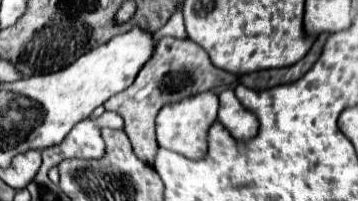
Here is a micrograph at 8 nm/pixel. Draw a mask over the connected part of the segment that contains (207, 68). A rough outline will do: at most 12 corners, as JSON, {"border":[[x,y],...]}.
{"border":[[161,38],[103,106],[153,166],[157,112],[235,82],[193,40]]}

